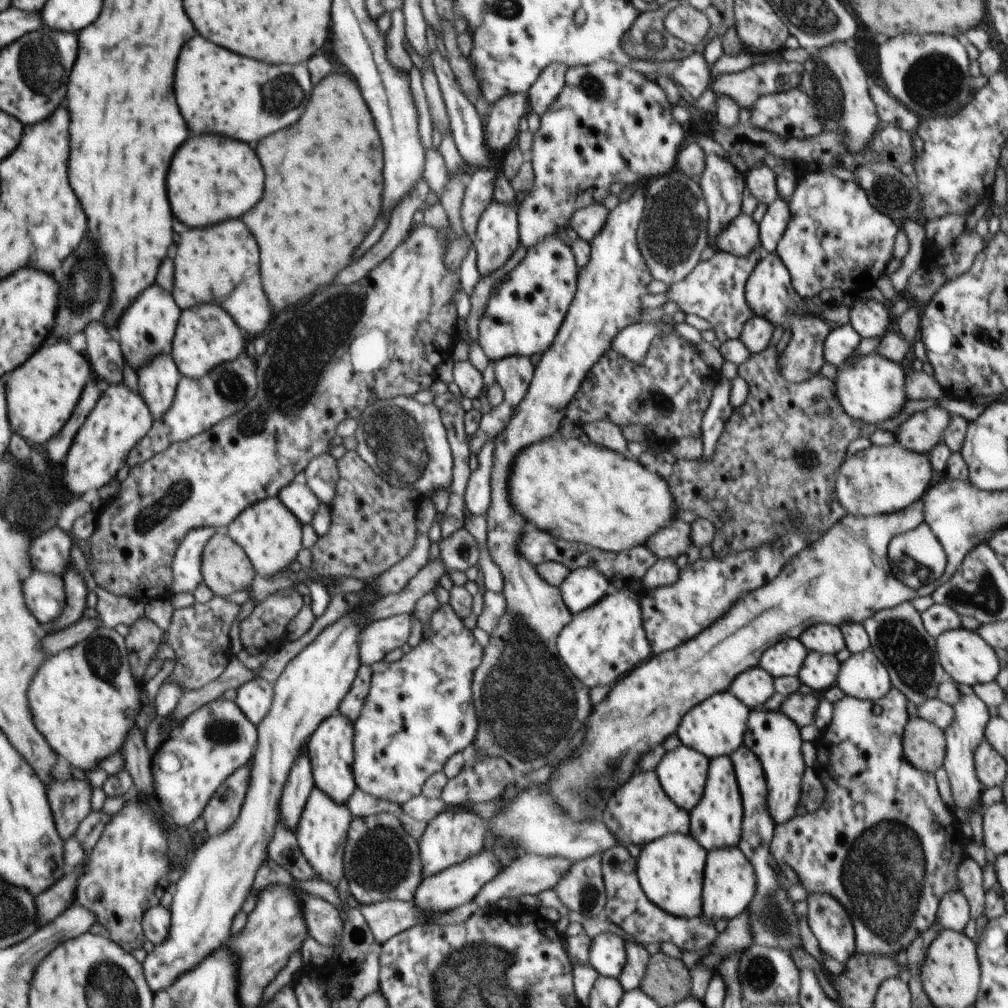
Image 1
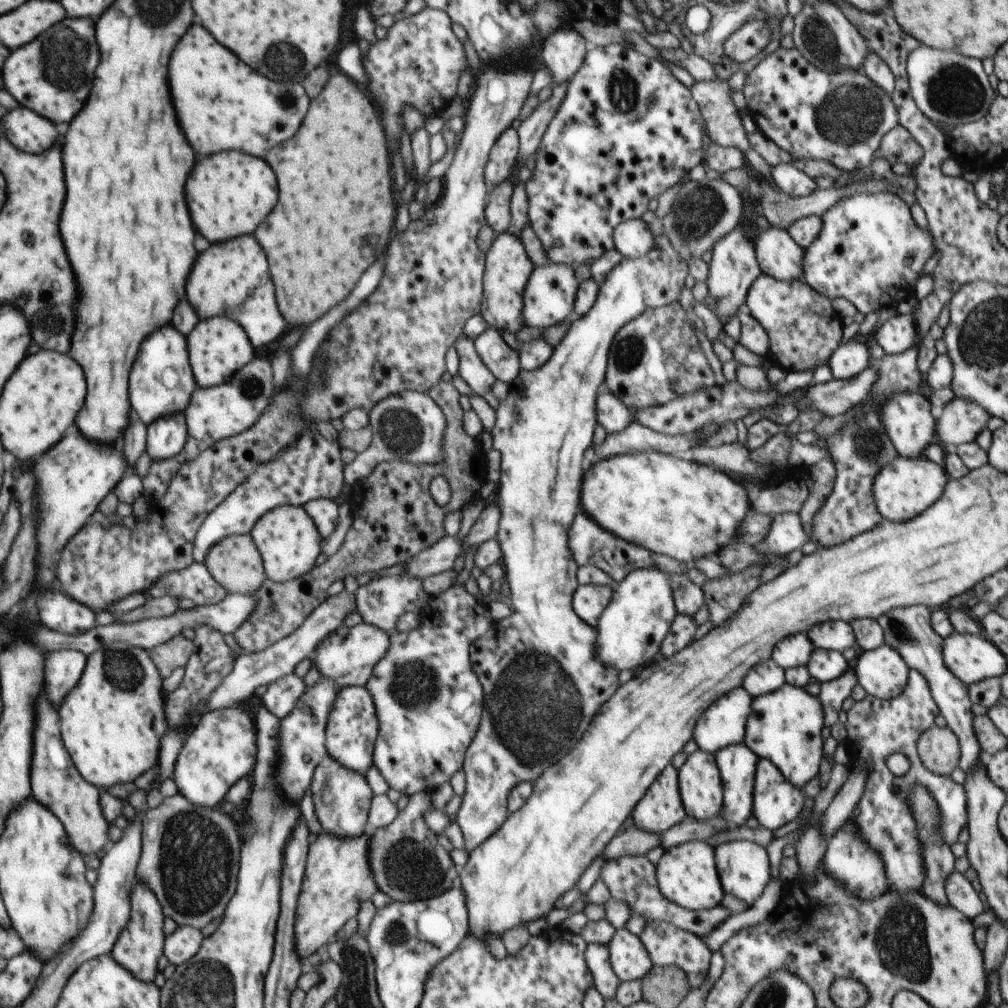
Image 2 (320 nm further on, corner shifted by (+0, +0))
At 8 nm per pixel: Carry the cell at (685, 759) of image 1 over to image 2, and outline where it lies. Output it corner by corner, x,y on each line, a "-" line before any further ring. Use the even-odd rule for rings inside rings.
698,749
679,768
679,789
688,816
708,820
723,807
723,780
715,755

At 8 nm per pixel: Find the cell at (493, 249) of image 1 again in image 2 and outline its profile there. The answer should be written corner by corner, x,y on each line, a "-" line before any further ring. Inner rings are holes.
512,231
499,234
492,246
487,250
485,258
485,273
483,276
483,293
480,314
488,326
497,331
517,333
525,326
523,317
523,294
534,270
534,264
527,255
520,238

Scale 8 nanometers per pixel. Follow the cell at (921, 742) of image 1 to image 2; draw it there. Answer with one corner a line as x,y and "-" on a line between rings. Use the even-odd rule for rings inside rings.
948,726
926,728
918,737
917,751
924,766
934,774
948,776
959,766
959,740

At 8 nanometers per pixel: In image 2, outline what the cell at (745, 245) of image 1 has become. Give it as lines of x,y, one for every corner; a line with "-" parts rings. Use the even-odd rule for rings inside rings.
771,226
754,240
761,272
781,281
803,281
805,248
786,230

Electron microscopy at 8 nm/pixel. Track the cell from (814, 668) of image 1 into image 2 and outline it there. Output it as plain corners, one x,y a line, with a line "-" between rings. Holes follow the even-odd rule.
815,648
806,668
812,678
816,678
820,683
827,683
842,676
849,666
842,652

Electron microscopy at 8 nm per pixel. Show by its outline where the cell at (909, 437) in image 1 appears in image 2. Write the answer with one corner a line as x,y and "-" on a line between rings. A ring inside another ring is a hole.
954,397
943,408
942,415
936,421
936,440
944,449
953,451
962,443
969,443
976,440
977,436
986,429
991,414
981,405
973,400

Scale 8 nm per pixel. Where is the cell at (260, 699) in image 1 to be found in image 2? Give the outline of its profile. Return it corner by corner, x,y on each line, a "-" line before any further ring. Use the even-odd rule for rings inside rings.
292,673
271,682
268,685
268,690
260,699
262,705
273,715
283,719
292,712
296,703
299,702
299,698
303,696
306,687
305,682

